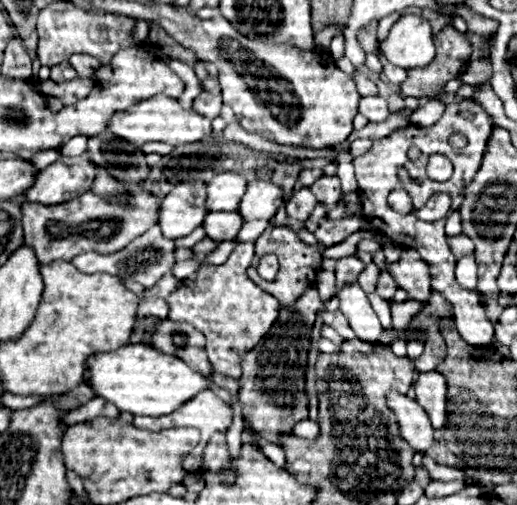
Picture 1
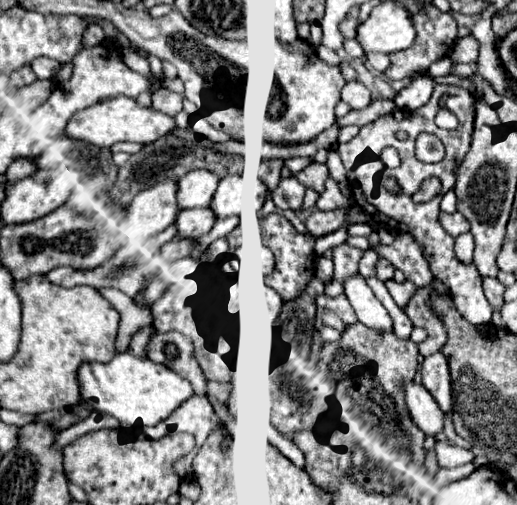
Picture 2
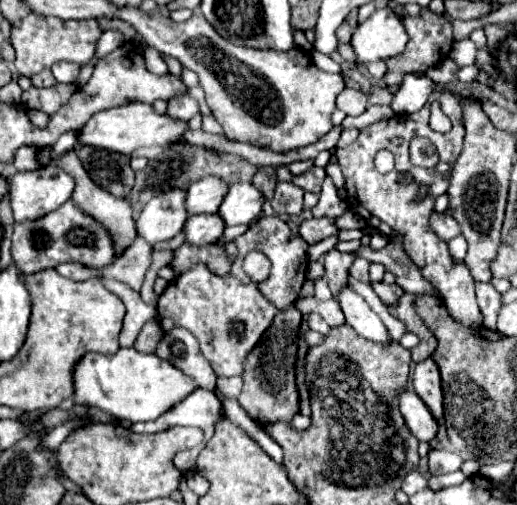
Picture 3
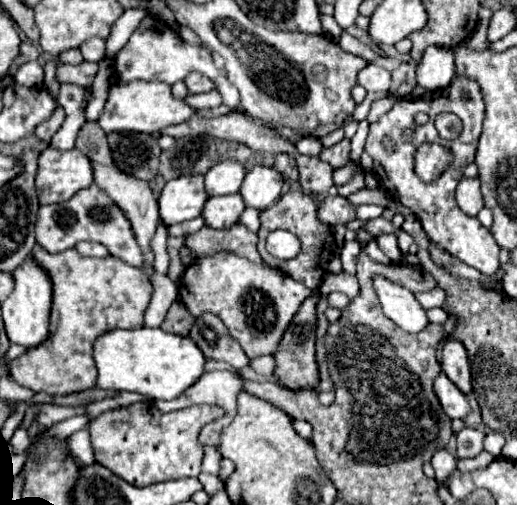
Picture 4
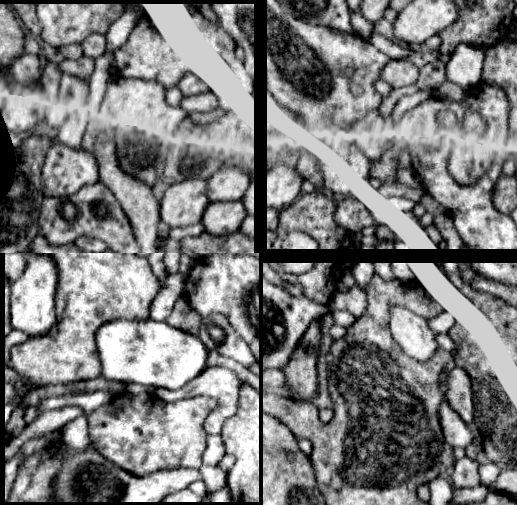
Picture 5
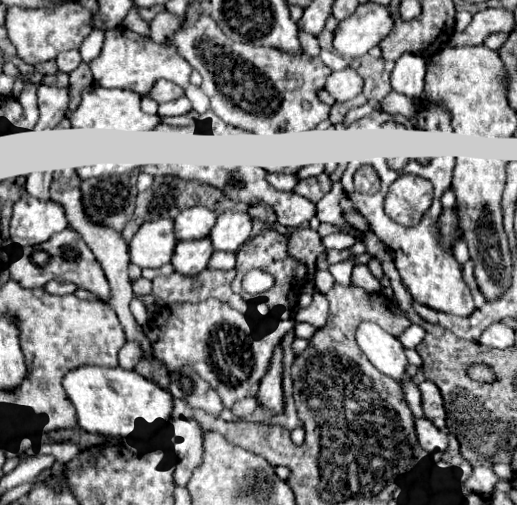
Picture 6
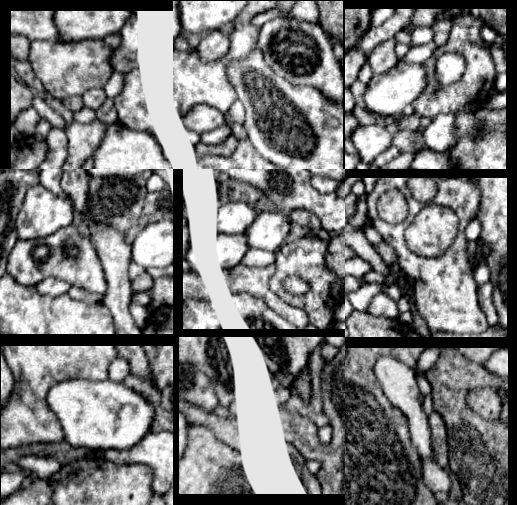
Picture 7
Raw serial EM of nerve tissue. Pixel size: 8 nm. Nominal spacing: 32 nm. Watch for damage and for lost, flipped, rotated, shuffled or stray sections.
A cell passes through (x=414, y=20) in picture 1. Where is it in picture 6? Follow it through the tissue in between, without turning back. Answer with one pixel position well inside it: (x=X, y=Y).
(x=367, y=26)

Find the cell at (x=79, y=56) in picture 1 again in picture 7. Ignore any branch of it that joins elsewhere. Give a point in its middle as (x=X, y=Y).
(x=94, y=99)

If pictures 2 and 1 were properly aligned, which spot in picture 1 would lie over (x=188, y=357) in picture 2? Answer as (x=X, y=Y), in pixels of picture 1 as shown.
(x=199, y=351)

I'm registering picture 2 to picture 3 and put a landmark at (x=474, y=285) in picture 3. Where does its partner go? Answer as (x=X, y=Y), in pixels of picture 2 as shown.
(x=481, y=279)

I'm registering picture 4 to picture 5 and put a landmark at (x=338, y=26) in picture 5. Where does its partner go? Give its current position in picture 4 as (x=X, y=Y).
(x=311, y=33)

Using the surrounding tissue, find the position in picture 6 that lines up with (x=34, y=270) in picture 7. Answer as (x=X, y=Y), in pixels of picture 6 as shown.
(x=36, y=273)

